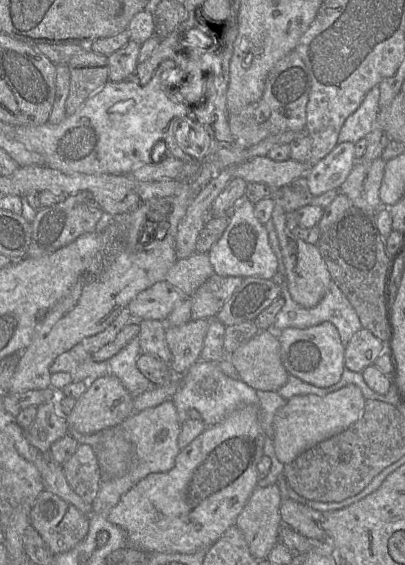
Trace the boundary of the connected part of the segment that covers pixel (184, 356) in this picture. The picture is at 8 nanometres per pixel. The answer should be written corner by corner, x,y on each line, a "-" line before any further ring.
191,319
179,326
166,324
165,337
172,354
169,366
176,375
183,374
200,360
209,323
208,319

